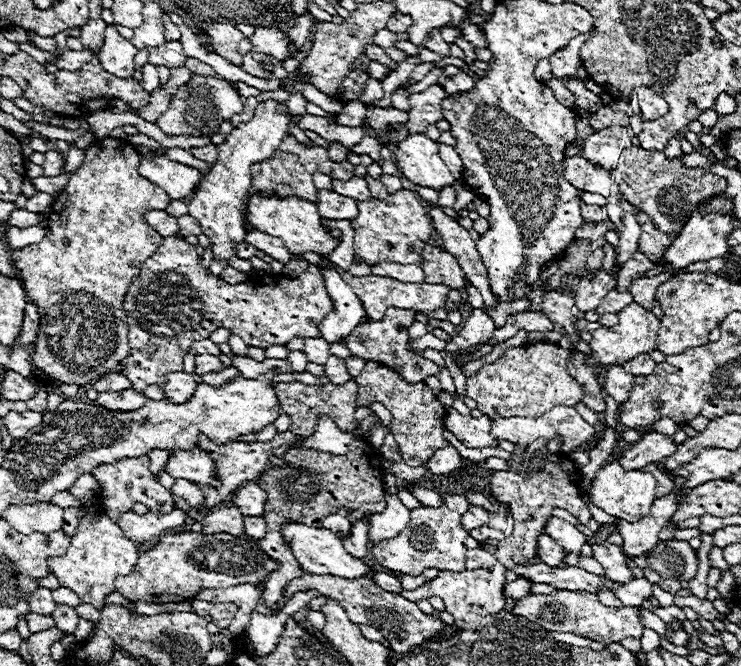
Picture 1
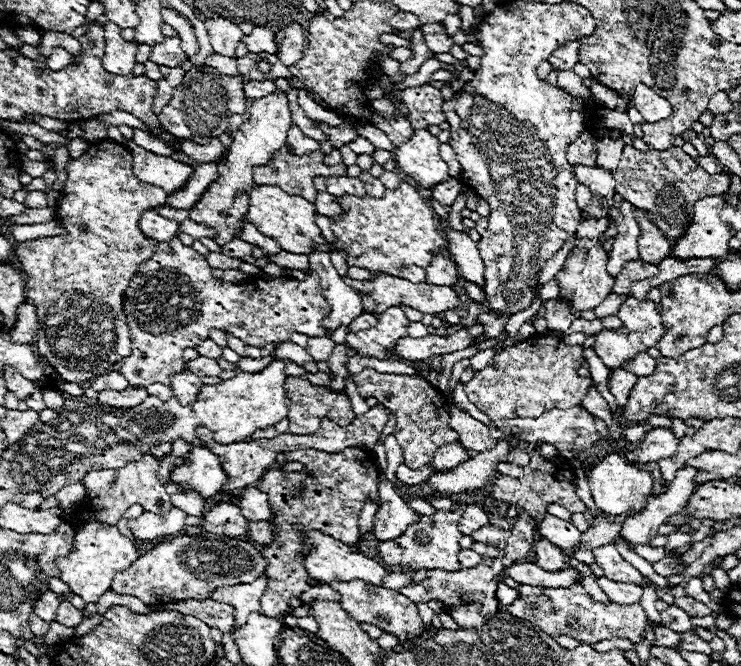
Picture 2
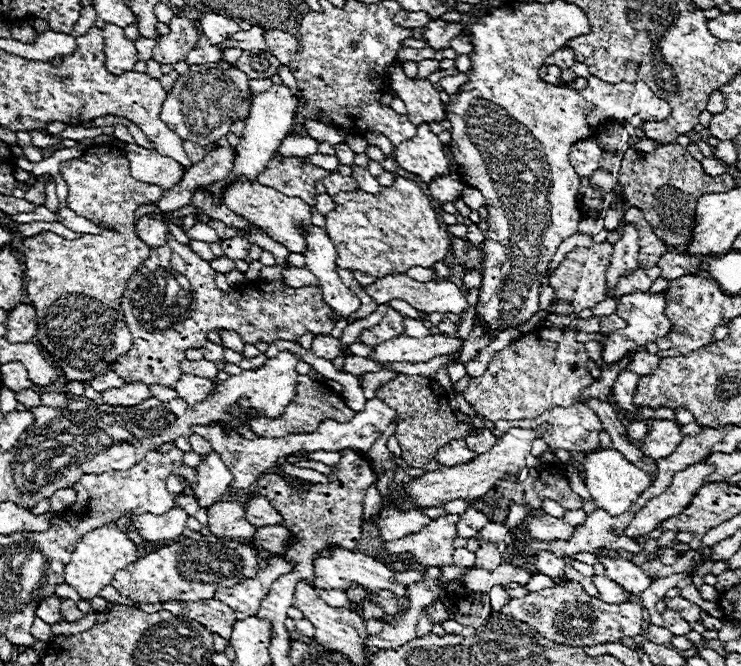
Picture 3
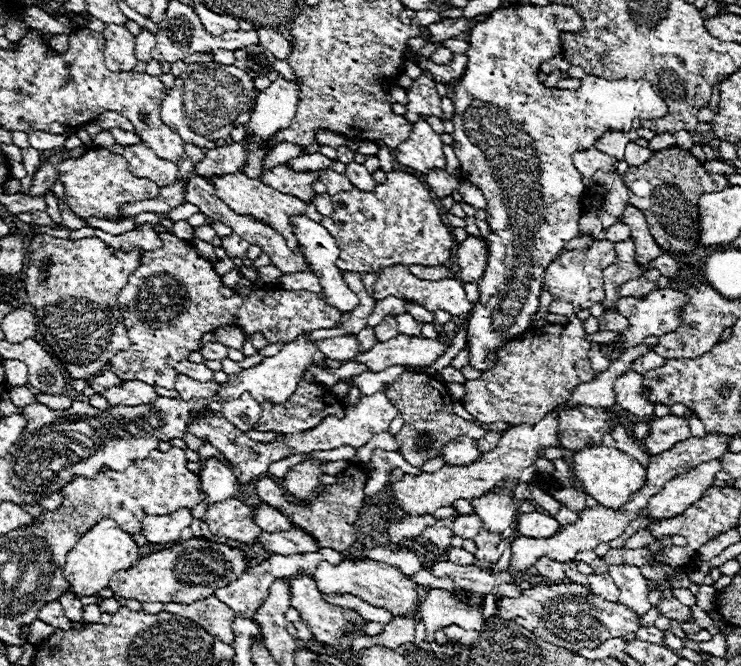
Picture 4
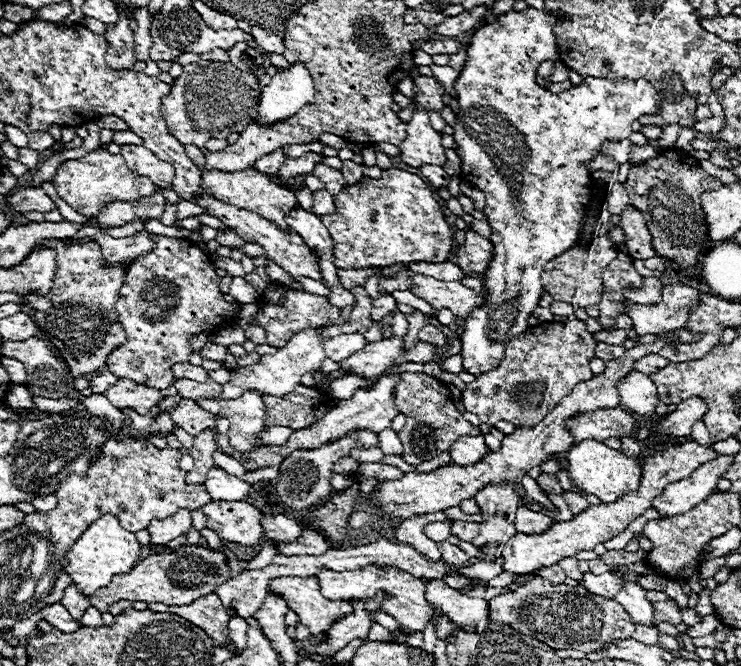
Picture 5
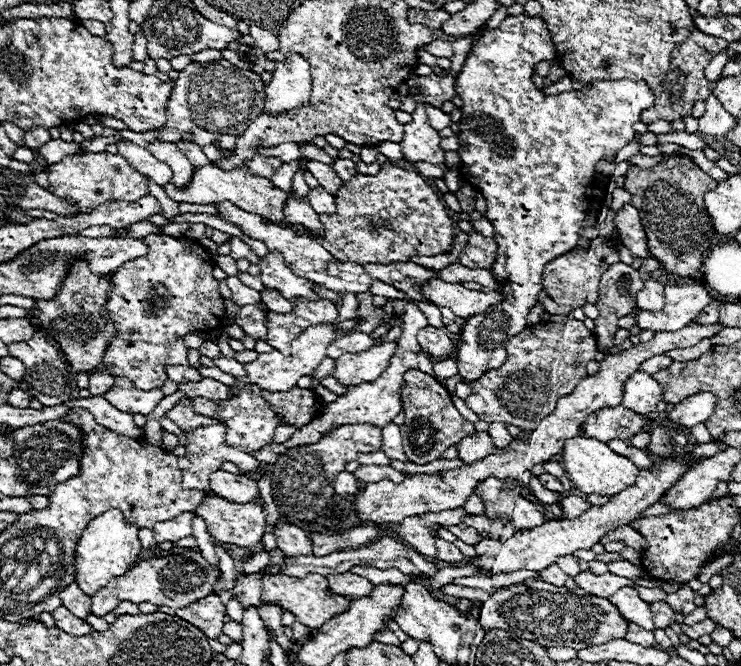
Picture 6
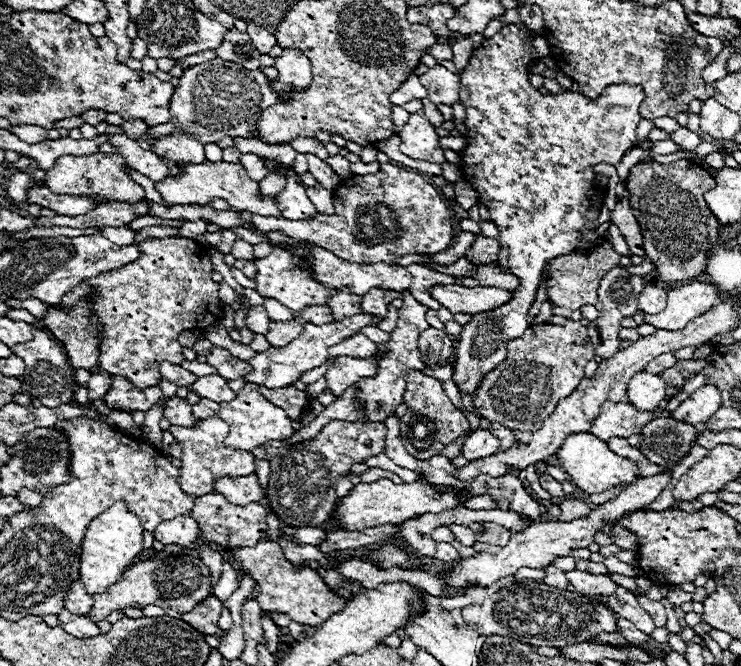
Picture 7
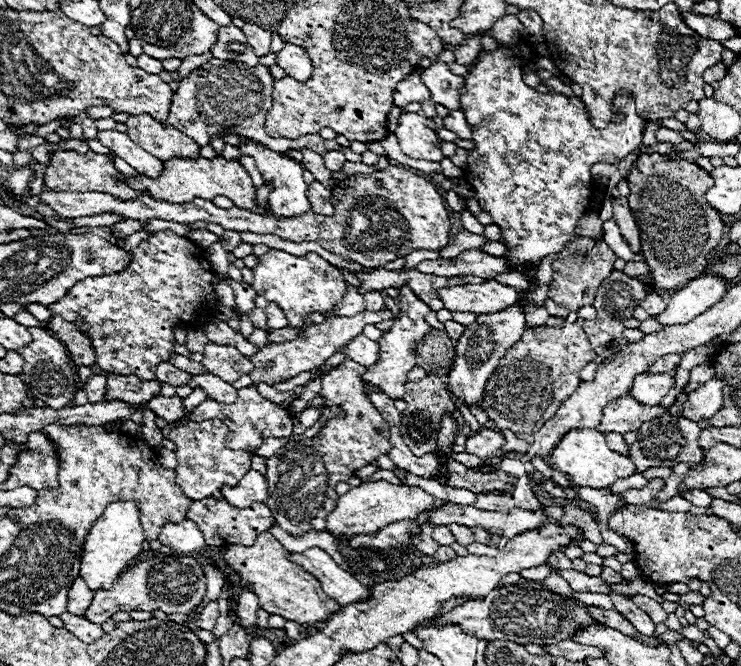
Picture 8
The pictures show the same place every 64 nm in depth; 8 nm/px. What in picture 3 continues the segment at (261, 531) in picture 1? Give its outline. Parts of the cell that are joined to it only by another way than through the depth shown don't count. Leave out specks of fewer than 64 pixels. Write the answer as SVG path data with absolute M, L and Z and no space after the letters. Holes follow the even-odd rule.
M260 526L256 528L254 540L268 552L282 552L288 544L290 532L284 526Z

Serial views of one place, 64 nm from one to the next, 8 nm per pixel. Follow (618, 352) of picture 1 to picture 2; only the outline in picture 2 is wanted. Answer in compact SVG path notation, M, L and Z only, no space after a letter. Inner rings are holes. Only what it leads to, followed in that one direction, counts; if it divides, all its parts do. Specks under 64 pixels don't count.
M628 296L628 300L622 304L620 308L620 320L622 326L618 330L600 330L594 334L596 344L594 350L600 356L600 360L608 366L608 368L616 368L616 366L624 366L626 360L632 360L638 352L646 352L648 348L656 346L656 342L662 338L664 334L664 326L662 326L662 318L656 310L656 306L648 300L648 302L640 302L632 296Z

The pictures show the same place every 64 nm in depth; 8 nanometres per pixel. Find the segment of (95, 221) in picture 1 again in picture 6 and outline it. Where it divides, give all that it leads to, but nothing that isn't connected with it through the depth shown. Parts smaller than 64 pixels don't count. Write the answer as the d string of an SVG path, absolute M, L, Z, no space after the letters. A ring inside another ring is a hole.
M110 152L66 156L64 160L60 160L50 168L48 180L52 186L52 194L78 204L82 214L96 210L100 204L108 200L138 200L140 196L148 196L146 176L130 168L120 154L110 154ZM78 258L70 266L56 296L52 300L36 300L40 326L54 338L54 342L58 342L74 374L100 368L104 352L108 344L114 340L116 326L108 326L110 318L104 310L110 290L112 284L108 282L108 278L92 274L88 262L84 258Z

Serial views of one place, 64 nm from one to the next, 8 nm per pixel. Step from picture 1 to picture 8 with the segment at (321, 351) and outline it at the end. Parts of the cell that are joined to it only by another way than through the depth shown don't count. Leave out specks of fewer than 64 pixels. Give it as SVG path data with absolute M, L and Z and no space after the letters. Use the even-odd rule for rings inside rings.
M364 334L356 336L356 340L350 340L340 352L346 354L350 360L356 360L358 364L364 364L364 366L372 366L376 364L378 360L378 342L366 338Z

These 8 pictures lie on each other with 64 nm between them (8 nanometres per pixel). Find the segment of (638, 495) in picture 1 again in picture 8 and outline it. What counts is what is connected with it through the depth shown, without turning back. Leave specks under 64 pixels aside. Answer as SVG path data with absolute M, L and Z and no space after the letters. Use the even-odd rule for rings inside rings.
M572 430L572 432L568 432L568 436L564 436L564 440L560 440L558 448L552 450L550 464L556 470L568 474L572 484L584 486L584 488L594 488L594 490L604 490L604 488L612 486L618 478L628 478L628 476L636 474L634 462L618 452L612 452L608 448L604 436L596 430Z

